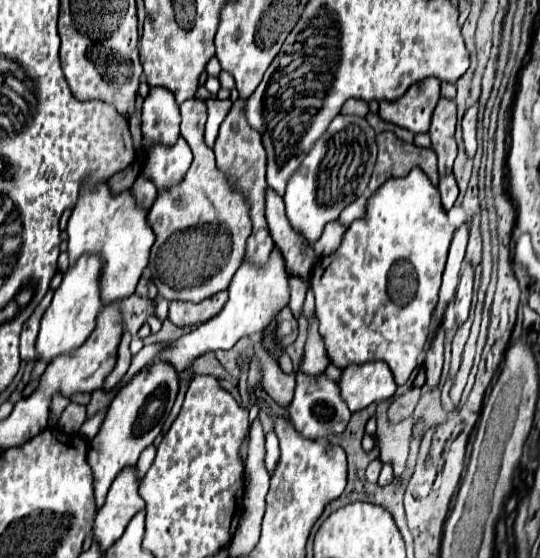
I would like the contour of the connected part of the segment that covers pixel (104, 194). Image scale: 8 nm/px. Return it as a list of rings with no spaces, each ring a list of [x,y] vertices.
[[[99,184],[93,188],[85,186],[67,224],[69,266],[73,266],[83,254],[101,256],[99,290],[101,302],[107,306],[111,302],[125,300],[135,292],[135,284],[149,262],[149,250],[153,246],[153,240],[155,234],[147,224],[147,210],[135,204],[129,190],[113,196],[107,184]]]

